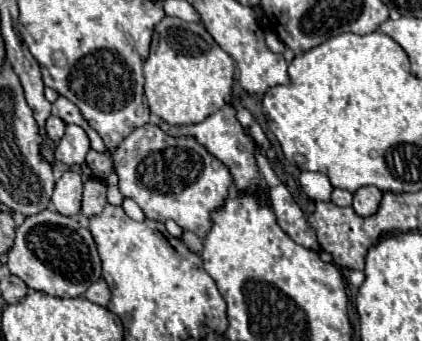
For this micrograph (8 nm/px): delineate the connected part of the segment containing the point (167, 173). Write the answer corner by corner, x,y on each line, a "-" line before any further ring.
157,123
133,129
113,151
113,165
119,175
121,193
133,199
145,217
161,223
173,219
181,229
189,229
199,237
205,237
209,231
209,213
223,205
233,181
225,165
213,159
197,139
189,139
189,135
165,135

